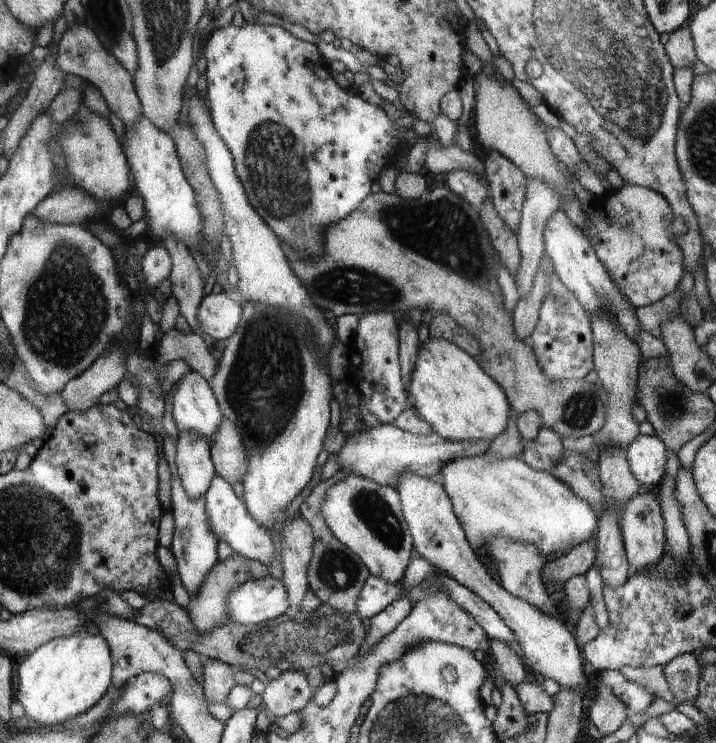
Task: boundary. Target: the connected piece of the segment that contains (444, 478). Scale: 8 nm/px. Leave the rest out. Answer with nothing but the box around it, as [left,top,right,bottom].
[437,454,598,554]

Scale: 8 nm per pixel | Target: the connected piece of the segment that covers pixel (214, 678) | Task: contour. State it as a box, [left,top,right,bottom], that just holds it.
[202,659,236,706]

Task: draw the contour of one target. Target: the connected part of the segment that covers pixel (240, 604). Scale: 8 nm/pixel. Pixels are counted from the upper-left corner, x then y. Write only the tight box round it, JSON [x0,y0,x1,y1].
[227,575,290,625]

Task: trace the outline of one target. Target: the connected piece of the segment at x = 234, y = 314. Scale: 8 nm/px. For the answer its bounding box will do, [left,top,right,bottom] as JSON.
[196,292,243,341]

